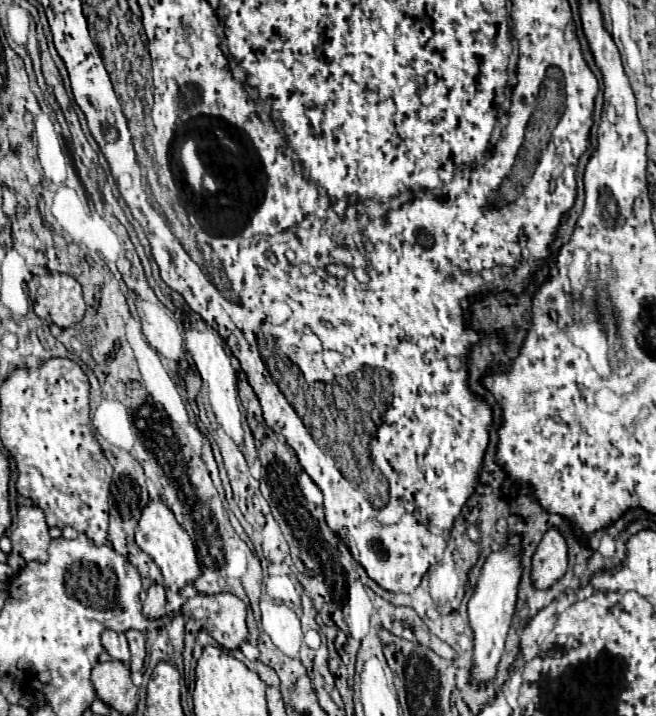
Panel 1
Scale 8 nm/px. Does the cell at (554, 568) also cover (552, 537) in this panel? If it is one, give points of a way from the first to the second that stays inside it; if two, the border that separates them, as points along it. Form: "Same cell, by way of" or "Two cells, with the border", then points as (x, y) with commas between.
Same cell, by way of (557, 554), (557, 542)

